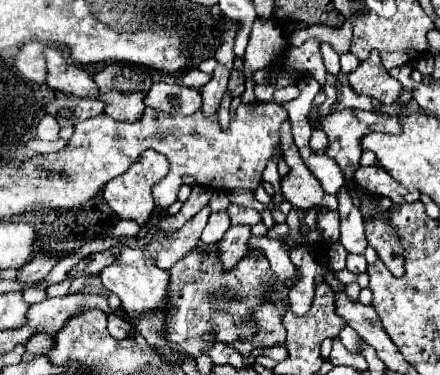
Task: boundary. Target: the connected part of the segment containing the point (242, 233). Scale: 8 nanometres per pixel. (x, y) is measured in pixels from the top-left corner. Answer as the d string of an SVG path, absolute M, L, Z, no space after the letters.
M238 225L238 227L228 229L224 239L216 245L216 249L220 251L222 263L224 263L224 271L230 271L248 253L250 237L252 237L250 227Z

